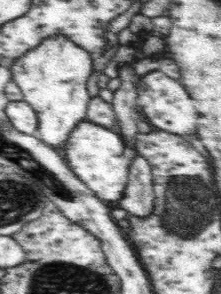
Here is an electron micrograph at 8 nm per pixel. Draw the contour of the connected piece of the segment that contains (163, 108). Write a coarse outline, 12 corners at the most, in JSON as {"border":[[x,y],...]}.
{"border":[[141,76],[136,103],[151,126],[195,136],[199,114],[177,80]]}

